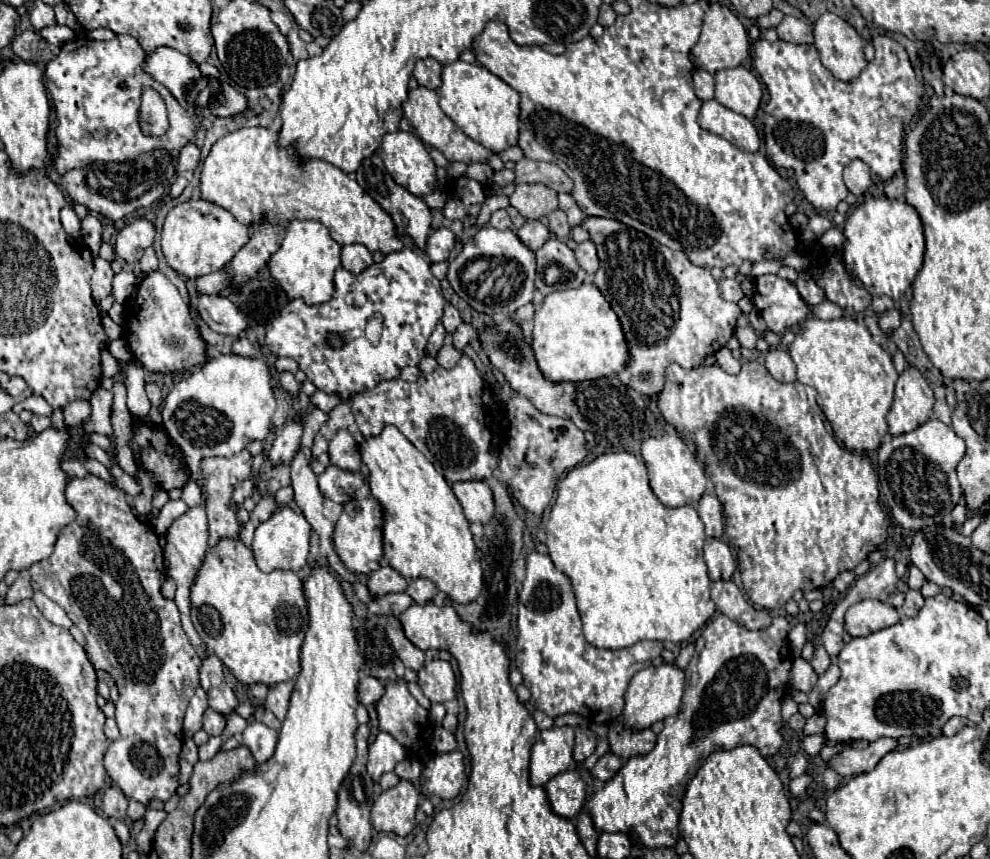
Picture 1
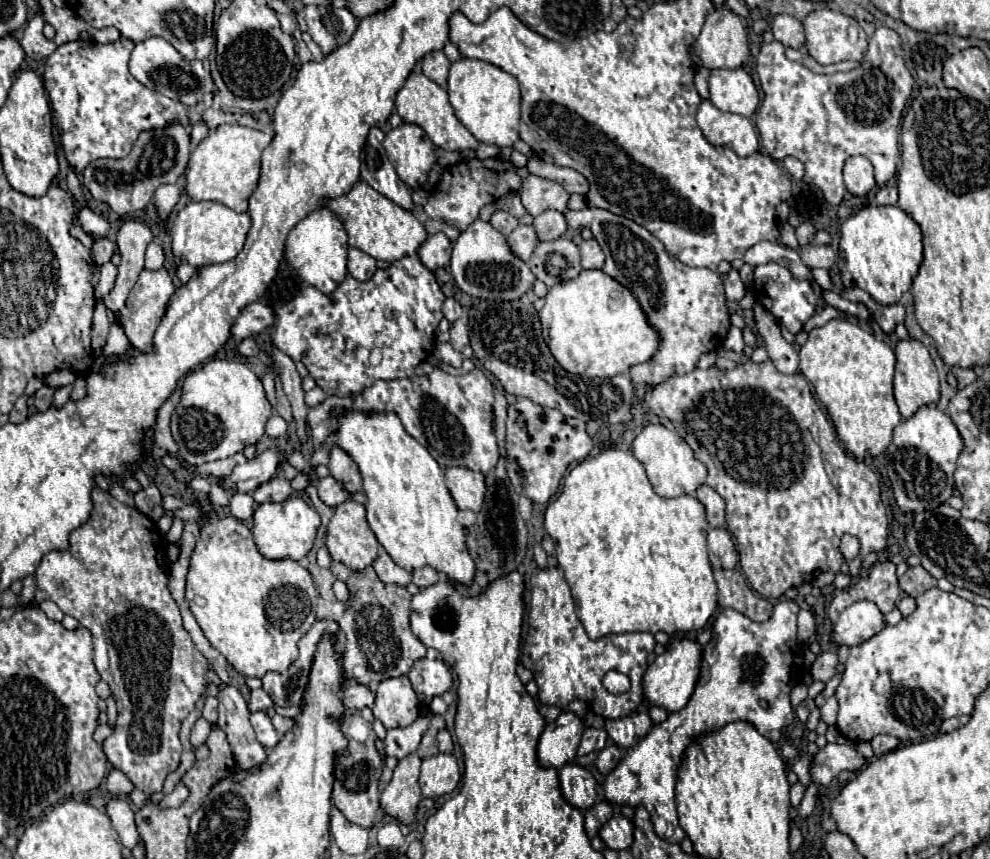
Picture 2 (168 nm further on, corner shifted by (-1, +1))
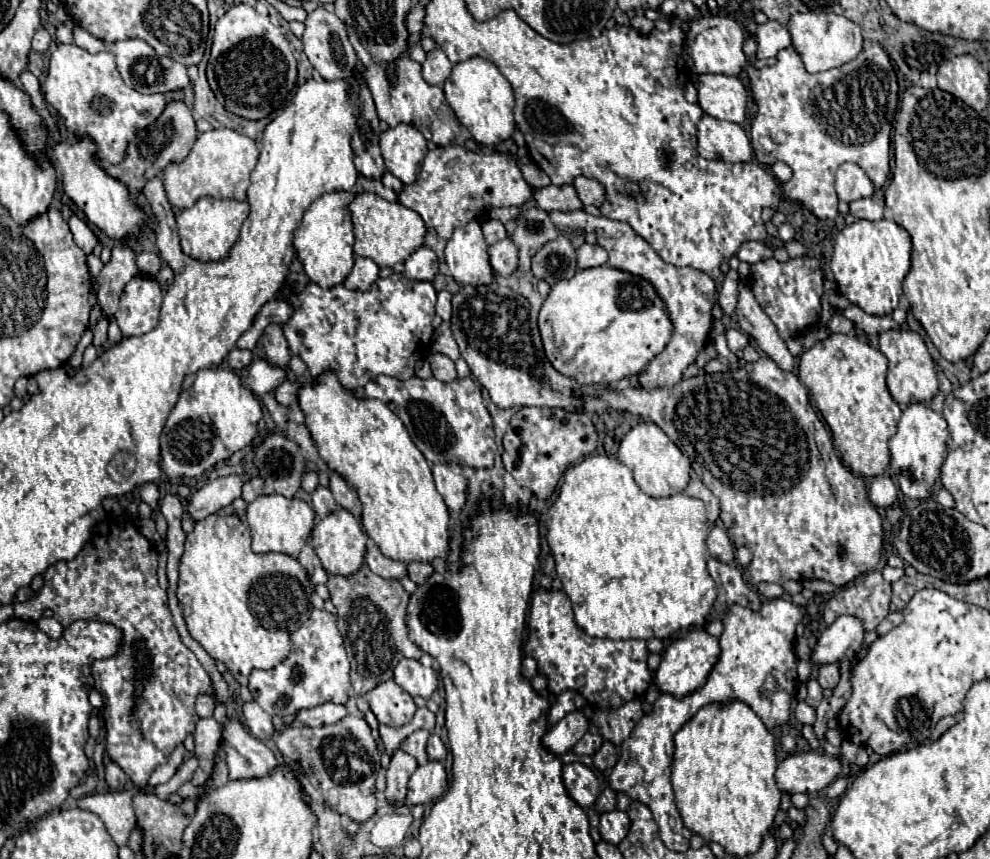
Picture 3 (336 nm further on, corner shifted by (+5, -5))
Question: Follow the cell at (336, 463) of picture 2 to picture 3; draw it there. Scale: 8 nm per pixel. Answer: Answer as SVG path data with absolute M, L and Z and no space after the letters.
M331 474L331 484L329 484L333 496L335 496L335 502L339 506L343 506L345 510L349 510L355 518L361 518L361 502L355 494L355 490L339 476L339 474Z

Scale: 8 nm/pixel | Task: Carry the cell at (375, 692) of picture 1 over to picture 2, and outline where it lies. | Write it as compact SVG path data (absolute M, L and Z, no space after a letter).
M355 684L355 686L349 686L343 690L343 704L347 708L373 708L373 700L375 700L375 694L369 686L363 686L363 684Z

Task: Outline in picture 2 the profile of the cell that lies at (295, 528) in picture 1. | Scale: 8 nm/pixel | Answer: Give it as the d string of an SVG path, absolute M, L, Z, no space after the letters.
M291 496L279 504L261 504L255 508L253 518L253 540L257 544L257 550L269 560L301 560L309 554L317 536L317 528L321 526L319 514L313 510L313 506L309 506L303 498L297 496Z

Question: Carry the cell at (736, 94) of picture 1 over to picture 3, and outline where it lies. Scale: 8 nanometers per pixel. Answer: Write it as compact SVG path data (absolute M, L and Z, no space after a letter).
M701 74L697 80L699 106L717 120L741 124L745 120L747 90L737 76Z

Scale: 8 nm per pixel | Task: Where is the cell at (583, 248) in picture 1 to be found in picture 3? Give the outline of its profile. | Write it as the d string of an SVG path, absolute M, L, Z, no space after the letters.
M583 244L581 248L577 248L577 266L579 268L595 268L595 266L603 266L607 264L607 250L603 250L599 244L591 246L591 244Z

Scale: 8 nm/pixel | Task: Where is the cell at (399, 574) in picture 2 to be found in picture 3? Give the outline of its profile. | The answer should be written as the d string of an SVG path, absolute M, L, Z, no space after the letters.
M369 538L367 540L367 554L365 554L365 562L367 566L383 576L383 578L393 578L393 580L401 580L407 574L407 566L399 560L391 560L387 556L381 554L381 550L375 546L375 542Z

